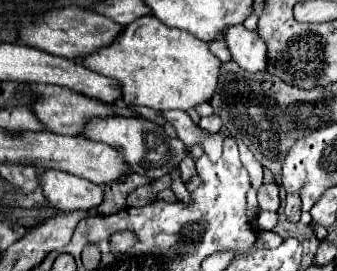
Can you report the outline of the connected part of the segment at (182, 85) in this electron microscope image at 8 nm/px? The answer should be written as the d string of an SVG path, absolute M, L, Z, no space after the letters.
M144 16L132 24L128 24L122 32L122 36L116 38L116 42L108 48L102 48L100 52L90 54L88 58L80 60L86 68L108 76L108 78L116 78L118 82L122 82L122 90L124 90L124 102L132 104L132 106L148 106L154 110L190 110L198 104L210 102L212 96L216 94L218 88L218 78L220 78L220 68L222 62L210 52L206 42L200 42L198 38L194 38L192 34L184 32L184 30L176 30L176 28L168 28L164 26L156 16Z

